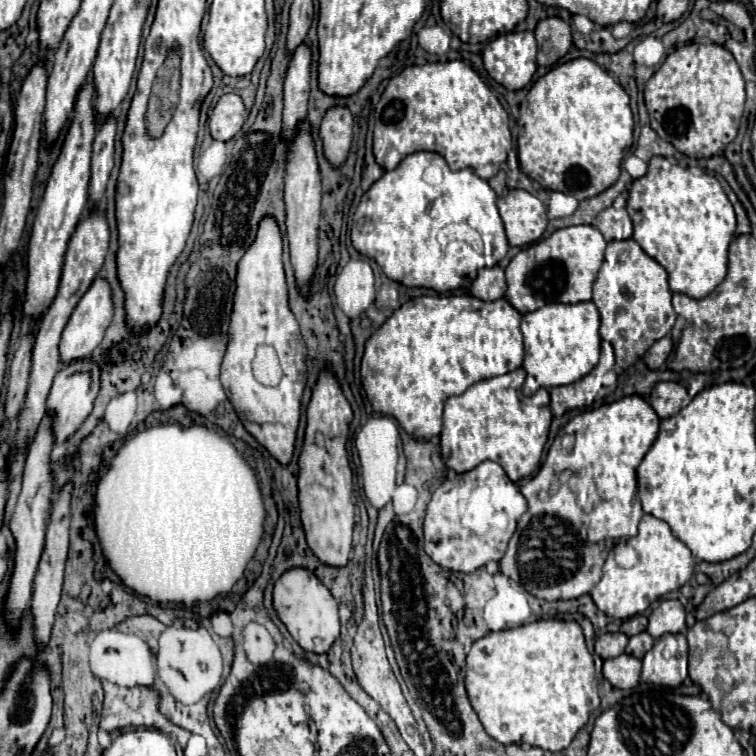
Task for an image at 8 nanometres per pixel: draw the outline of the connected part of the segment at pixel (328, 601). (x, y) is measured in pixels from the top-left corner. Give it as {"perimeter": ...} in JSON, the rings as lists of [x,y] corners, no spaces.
{"perimeter":[[[290,568],[286,570],[276,586],[274,586],[274,608],[280,620],[286,624],[292,638],[308,652],[328,652],[334,640],[340,636],[340,620],[338,620],[338,604],[332,598],[330,590],[320,584],[314,572],[306,568]]]}

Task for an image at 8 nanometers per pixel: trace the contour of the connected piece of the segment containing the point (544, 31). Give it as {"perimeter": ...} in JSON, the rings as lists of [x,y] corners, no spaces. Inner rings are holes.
{"perimeter":[[[558,16],[540,20],[534,32],[536,32],[538,44],[542,44],[546,40],[552,42],[552,50],[548,54],[538,52],[538,64],[540,66],[552,66],[552,64],[556,64],[568,52],[568,48],[572,46],[572,30],[570,30],[570,24],[566,24]]]}

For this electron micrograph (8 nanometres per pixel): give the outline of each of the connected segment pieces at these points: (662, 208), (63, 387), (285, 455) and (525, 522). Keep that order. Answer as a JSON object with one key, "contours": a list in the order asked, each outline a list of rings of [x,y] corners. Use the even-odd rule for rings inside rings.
{"contours":[[[[654,156],[648,162],[648,172],[632,182],[626,210],[634,224],[634,240],[668,270],[672,292],[704,298],[724,280],[736,214],[714,176],[696,176],[664,156]]],[[[88,356],[84,360],[72,360],[57,373],[46,401],[46,410],[54,418],[53,432],[56,442],[70,438],[78,426],[92,412],[92,404],[100,392],[100,366]]],[[[272,216],[260,220],[256,240],[240,258],[236,292],[230,320],[230,342],[222,362],[222,386],[244,428],[280,462],[288,464],[294,454],[300,420],[300,398],[306,386],[306,344],[298,322],[288,306],[288,288],[282,266],[282,234]],[[258,344],[272,344],[284,368],[278,386],[262,386],[252,374],[252,358]]],[[[638,394],[594,410],[586,410],[572,418],[562,430],[562,434],[574,436],[572,450],[564,452],[560,440],[556,440],[540,472],[522,486],[522,494],[528,500],[528,512],[520,518],[518,530],[508,544],[504,558],[500,560],[502,574],[542,600],[568,600],[588,594],[602,576],[602,566],[608,552],[616,542],[626,542],[632,538],[638,530],[640,518],[644,516],[636,492],[636,468],[656,440],[658,426],[660,418]]]]}

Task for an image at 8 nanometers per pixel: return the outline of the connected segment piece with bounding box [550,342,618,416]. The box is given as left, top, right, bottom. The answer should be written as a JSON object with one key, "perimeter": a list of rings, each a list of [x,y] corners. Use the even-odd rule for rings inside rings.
{"perimeter":[[[602,342],[602,354],[598,366],[568,386],[556,386],[550,390],[550,406],[554,416],[562,416],[568,410],[588,408],[594,402],[604,400],[616,390],[618,374],[614,370],[614,350],[608,342]]]}

